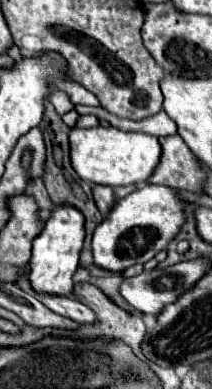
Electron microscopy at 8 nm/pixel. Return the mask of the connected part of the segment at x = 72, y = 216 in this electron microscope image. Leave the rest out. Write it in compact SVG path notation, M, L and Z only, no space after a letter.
M58 203L52 209L48 221L44 221L40 235L32 245L32 261L30 261L30 283L40 293L52 295L70 295L72 293L72 275L78 269L80 251L84 247L84 215L76 211L70 203Z

